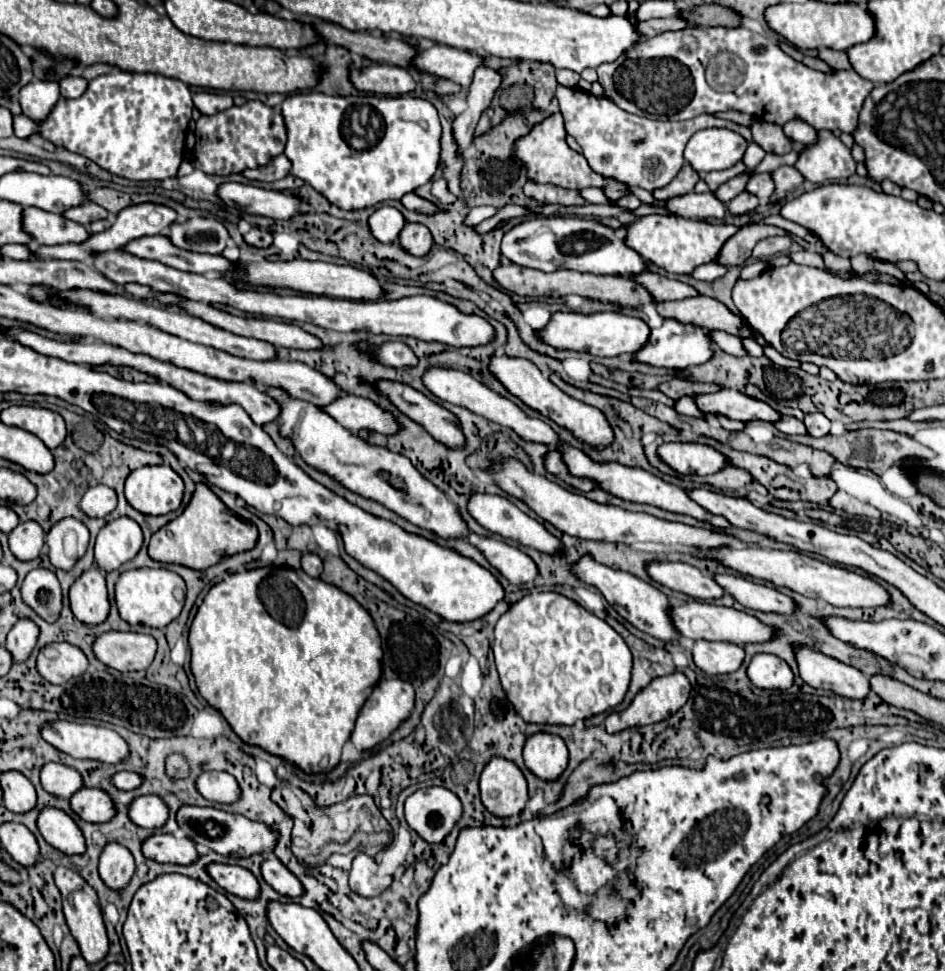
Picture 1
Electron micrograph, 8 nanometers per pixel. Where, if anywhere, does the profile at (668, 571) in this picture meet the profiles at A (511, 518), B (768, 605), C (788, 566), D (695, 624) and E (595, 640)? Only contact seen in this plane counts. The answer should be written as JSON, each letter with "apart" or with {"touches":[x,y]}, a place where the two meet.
{"A":"apart","B":{"touches":[718,584]},"C":"apart","D":{"touches":[701,600]},"E":"apart"}

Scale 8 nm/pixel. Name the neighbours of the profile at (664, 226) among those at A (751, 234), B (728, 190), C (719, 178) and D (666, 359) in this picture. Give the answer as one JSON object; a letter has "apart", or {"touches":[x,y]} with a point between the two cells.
{"A":{"touches":[724,244]},"B":"apart","C":"apart","D":"apart"}

